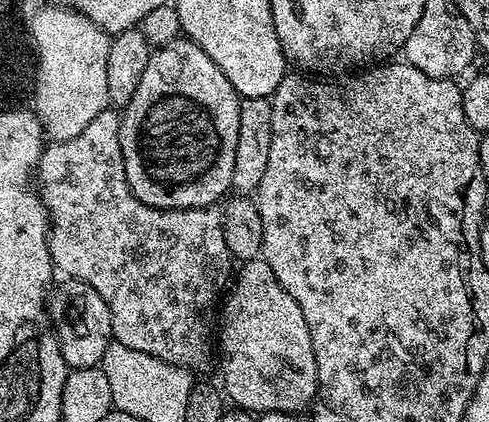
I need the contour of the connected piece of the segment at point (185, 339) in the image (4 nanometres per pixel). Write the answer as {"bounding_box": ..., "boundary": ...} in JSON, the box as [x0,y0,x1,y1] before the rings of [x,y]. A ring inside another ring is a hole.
{"bounding_box":[36,109,232,369],"boundary":[[[107,109],[96,116],[80,137],[72,141],[51,142],[42,152],[42,160],[38,162],[36,172],[36,187],[42,196],[42,203],[50,214],[50,256],[55,268],[62,271],[63,276],[70,279],[79,279],[81,283],[92,285],[100,297],[104,297],[104,305],[108,305],[108,313],[112,317],[112,333],[117,342],[128,345],[130,349],[140,349],[142,353],[148,353],[152,357],[160,357],[162,361],[168,361],[177,367],[195,369],[202,367],[213,356],[216,351],[216,312],[220,307],[220,300],[227,290],[232,279],[232,267],[230,262],[232,256],[228,249],[228,241],[224,239],[224,221],[222,220],[222,207],[197,207],[196,209],[168,209],[161,211],[158,207],[144,205],[132,193],[132,189],[126,180],[124,173],[124,157],[120,149],[120,137],[118,136],[118,125],[120,115],[117,110]]]}

